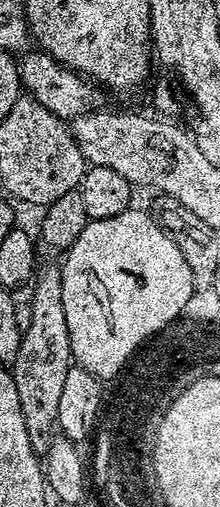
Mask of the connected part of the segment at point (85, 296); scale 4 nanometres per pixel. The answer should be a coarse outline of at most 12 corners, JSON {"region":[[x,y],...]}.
{"region":[[148,212],[89,220],[60,268],[73,361],[104,382],[194,281]]}

